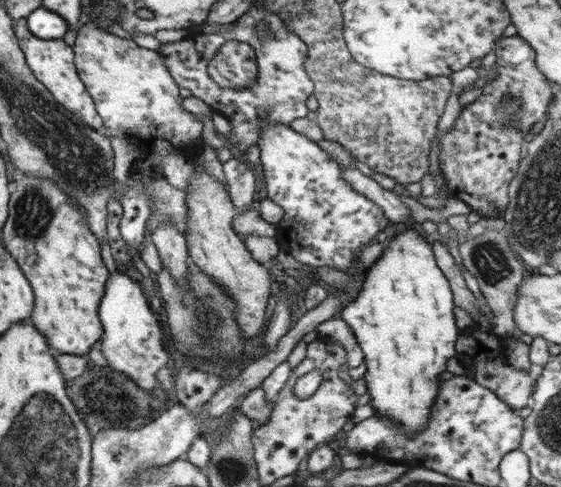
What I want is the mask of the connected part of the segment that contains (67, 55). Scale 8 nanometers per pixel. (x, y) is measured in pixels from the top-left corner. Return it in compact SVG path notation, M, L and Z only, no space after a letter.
M26 18L17 20L16 34L20 38L20 45L23 47L32 72L42 83L48 86L52 96L58 102L61 102L61 105L79 116L87 126L92 127L92 129L101 129L104 126L104 121L102 117L97 115L97 111L95 111L96 105L93 105L93 98L89 95L85 84L77 73L75 50L63 38L53 40L38 38L31 33Z

